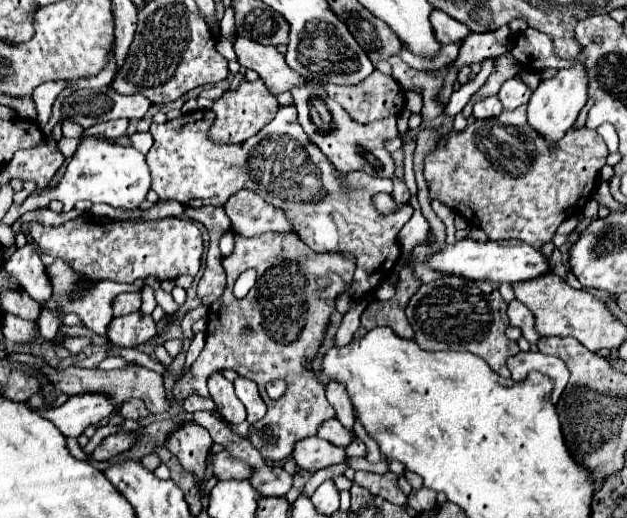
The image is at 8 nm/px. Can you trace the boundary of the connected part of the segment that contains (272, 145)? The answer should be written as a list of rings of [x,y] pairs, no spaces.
[[[280,105],[268,125],[238,145],[216,145],[208,141],[206,133],[212,121],[214,111],[196,109],[178,119],[150,125],[154,145],[146,155],[146,163],[152,173],[152,191],[156,191],[162,201],[174,199],[186,207],[222,207],[234,193],[248,189],[266,203],[280,207],[300,241],[310,249],[318,253],[352,253],[356,257],[354,281],[336,299],[336,309],[342,315],[354,299],[376,289],[386,279],[384,273],[390,275],[394,261],[400,257],[396,235],[414,213],[414,209],[406,205],[394,215],[380,217],[374,207],[370,207],[372,195],[392,193],[390,179],[378,179],[358,171],[340,175],[296,121],[294,105]]]

